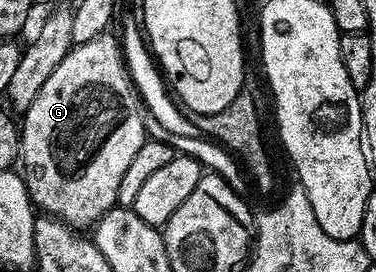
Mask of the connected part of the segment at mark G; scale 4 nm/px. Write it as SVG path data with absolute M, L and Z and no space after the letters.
M106 33L70 47L67 57L63 57L55 73L51 73L43 89L39 89L39 97L35 97L33 104L23 112L22 119L25 120L19 123L19 163L25 166L25 188L34 208L74 229L92 228L97 220L117 206L119 181L123 181L123 173L127 173L135 153L139 153L139 145L143 145L147 138L144 118L116 34Z

